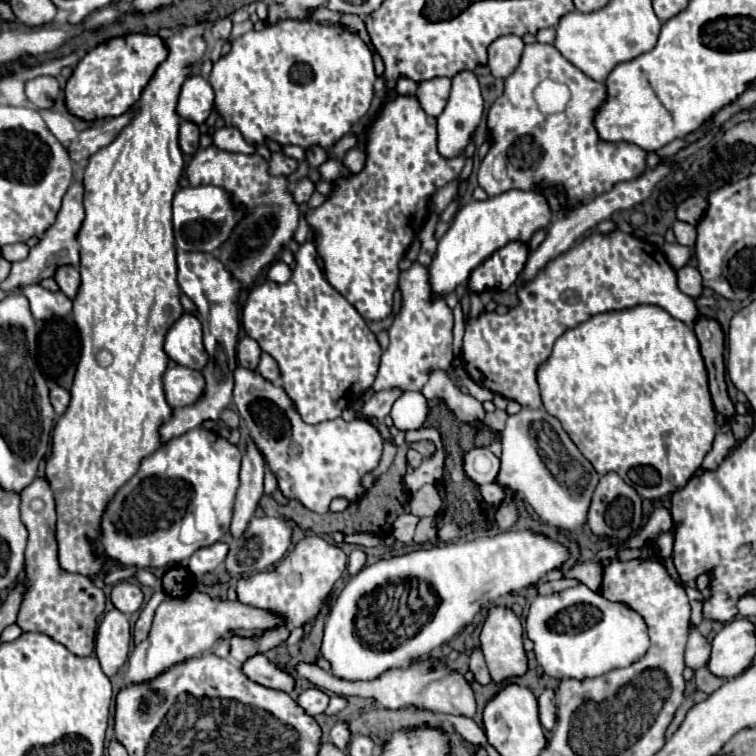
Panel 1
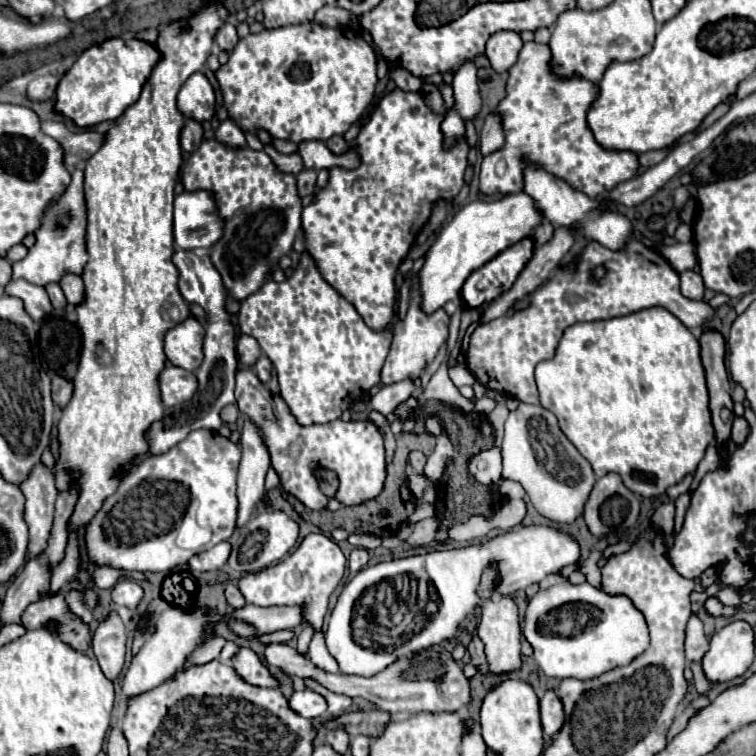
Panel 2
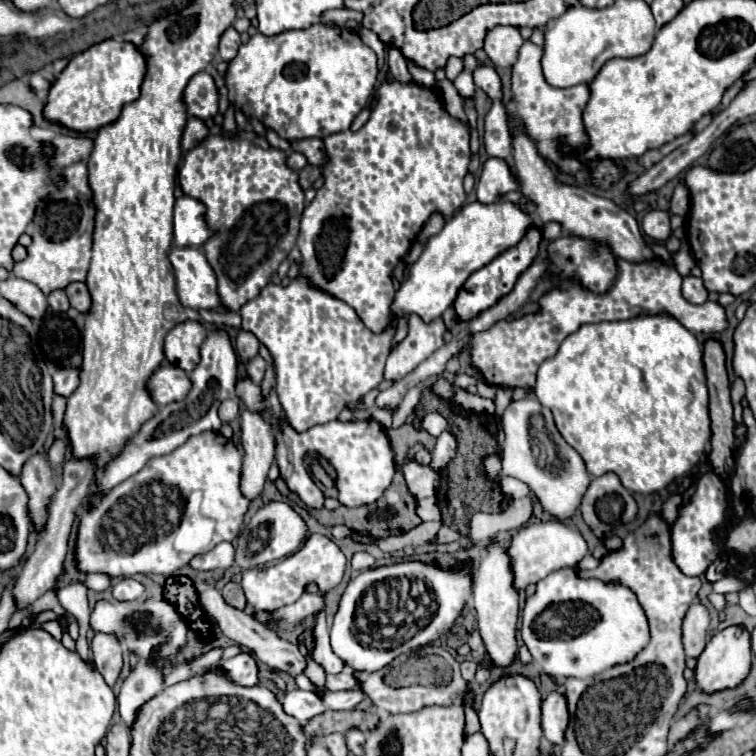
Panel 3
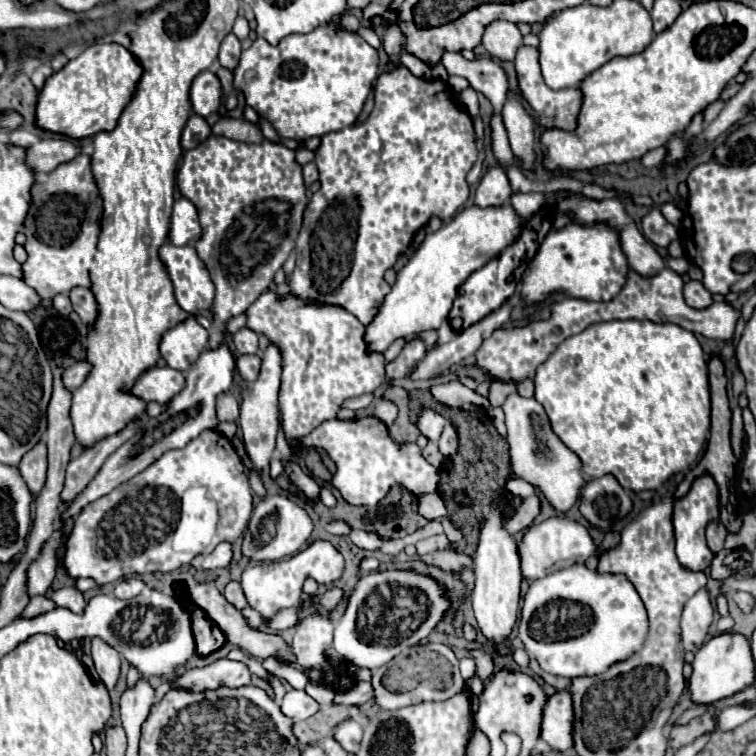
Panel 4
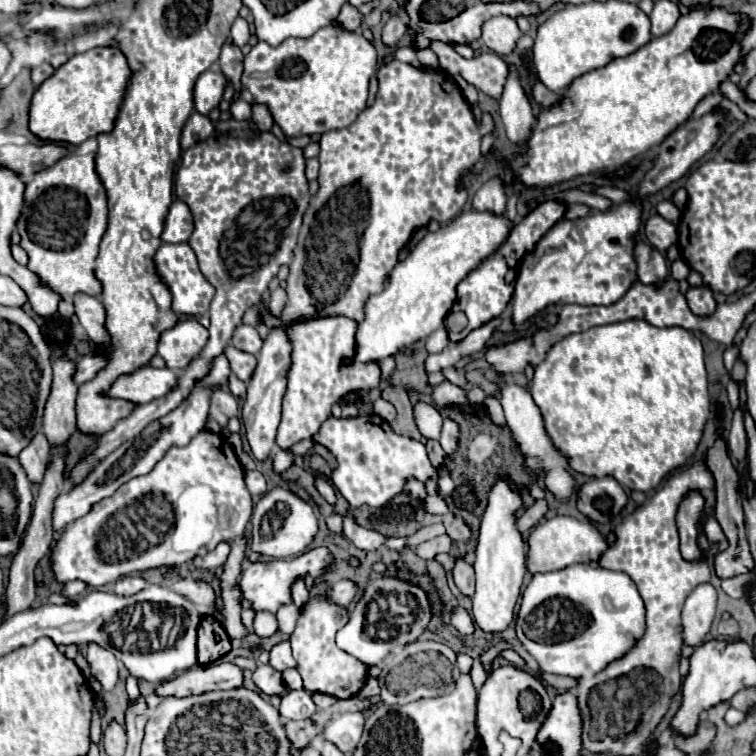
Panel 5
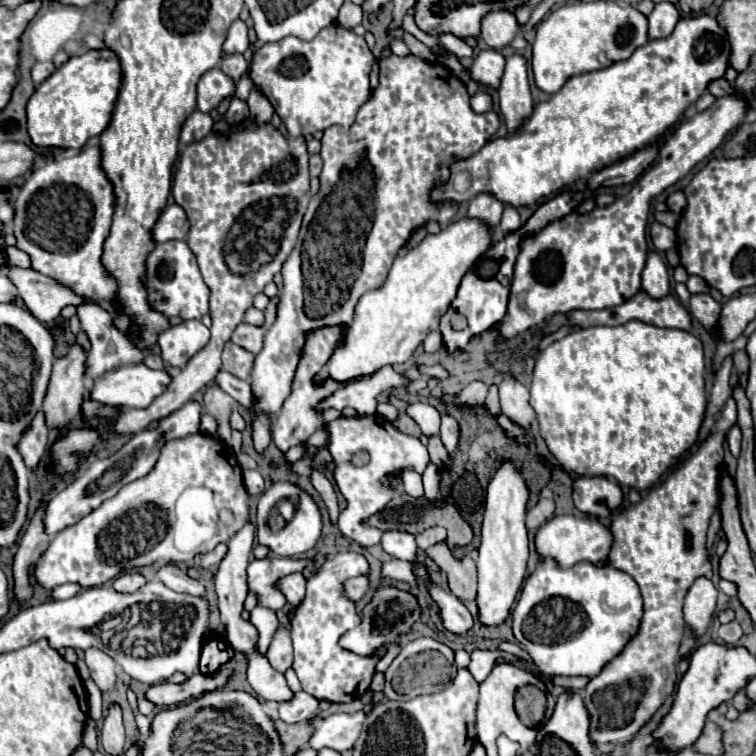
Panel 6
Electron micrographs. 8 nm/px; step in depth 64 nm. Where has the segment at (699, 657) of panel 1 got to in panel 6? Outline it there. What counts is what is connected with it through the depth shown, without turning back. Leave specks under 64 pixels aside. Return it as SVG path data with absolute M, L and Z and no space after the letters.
M698 578L684 600L684 622L690 626L692 636L698 640L706 630L716 610L718 590L708 578Z

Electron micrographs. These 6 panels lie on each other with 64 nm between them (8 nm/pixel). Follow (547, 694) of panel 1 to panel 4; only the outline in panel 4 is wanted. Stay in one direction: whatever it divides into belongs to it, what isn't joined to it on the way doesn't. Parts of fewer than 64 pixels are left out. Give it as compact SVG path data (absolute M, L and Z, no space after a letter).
M558 690L548 698L542 714L542 740L546 740L552 750L572 748L572 696L568 690Z

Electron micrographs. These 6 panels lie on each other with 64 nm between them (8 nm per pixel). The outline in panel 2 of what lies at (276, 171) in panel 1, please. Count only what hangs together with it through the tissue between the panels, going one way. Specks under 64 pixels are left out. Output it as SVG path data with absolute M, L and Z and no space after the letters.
M266 146L264 152L272 158L276 170L280 170L280 172L288 172L288 174L296 176L304 168L300 154L280 154L274 146Z

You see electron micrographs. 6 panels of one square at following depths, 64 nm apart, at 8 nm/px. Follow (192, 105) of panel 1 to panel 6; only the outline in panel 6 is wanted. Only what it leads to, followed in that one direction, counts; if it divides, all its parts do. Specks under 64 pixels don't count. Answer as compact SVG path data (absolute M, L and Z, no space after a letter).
M212 68L198 80L198 110L210 112L222 102L222 98L232 94L234 94L232 78L226 76L220 68Z

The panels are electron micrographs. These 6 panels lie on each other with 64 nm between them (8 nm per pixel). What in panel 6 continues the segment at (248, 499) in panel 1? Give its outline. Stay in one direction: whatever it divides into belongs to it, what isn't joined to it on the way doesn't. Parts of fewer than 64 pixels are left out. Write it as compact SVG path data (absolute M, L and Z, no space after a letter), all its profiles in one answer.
M392 54L380 60L380 84L368 102L360 108L356 122L350 126L350 134L342 134L340 126L324 130L320 152L324 160L320 190L310 200L298 242L282 268L284 288L280 290L278 318L266 332L264 348L256 356L252 368L252 394L256 394L256 410L248 412L252 416L252 442L258 454L262 454L272 442L272 424L278 418L282 402L290 394L304 334L312 328L352 322L360 296L384 284L398 250L408 242L412 232L424 226L428 220L436 220L442 228L450 224L460 204L434 204L430 202L430 192L432 188L446 184L450 178L450 166L476 154L498 130L498 126L500 120L496 112L476 114L470 108L466 86L442 64L424 62L416 56L398 58Z

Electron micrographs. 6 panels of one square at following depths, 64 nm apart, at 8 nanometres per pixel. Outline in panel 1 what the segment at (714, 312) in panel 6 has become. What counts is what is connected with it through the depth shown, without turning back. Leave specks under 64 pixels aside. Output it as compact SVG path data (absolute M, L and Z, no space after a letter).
M682 266L676 270L678 276L678 288L688 294L690 298L698 298L702 292L702 276L694 266Z

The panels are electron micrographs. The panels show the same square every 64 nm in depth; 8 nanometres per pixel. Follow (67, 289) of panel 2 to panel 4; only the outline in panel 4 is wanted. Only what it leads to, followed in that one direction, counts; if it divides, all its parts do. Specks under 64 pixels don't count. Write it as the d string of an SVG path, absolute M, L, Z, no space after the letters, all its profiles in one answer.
M76 286L76 290L70 290L70 302L74 312L86 322L92 324L96 314L98 314L98 306L96 306L96 298L90 290L84 290L82 286Z

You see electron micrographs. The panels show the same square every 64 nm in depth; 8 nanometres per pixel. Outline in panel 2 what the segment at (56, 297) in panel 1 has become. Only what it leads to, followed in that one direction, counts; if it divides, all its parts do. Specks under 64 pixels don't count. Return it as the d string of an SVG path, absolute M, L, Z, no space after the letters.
M12 280L6 284L6 294L22 298L26 312L30 314L32 320L42 320L44 316L54 312L54 306L52 306L52 302L42 286L30 284L26 280L18 280L18 282Z

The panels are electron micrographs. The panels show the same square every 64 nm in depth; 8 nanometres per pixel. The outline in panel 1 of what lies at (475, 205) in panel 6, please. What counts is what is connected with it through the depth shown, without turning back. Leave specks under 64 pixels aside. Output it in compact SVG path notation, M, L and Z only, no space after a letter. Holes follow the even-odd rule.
M528 44L524 48L520 66L504 80L504 94L492 104L488 112L488 136L490 136L490 150L480 164L478 170L478 184L486 190L488 196L498 196L506 190L540 190L540 186L562 186L566 192L568 206L576 208L580 202L590 202L596 196L608 192L614 184L638 178L646 170L646 152L640 146L632 146L628 142L604 142L596 134L594 118L596 110L604 104L606 86L588 78L584 72L576 70L552 44ZM552 78L558 82L568 84L572 88L572 100L562 114L546 116L538 112L534 102L534 88L544 80Z

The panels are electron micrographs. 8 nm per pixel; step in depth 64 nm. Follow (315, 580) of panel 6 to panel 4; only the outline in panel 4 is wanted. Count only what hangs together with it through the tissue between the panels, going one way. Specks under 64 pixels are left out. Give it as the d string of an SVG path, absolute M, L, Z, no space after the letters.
M310 614L306 616L298 632L294 634L292 650L298 658L298 664L304 668L318 668L324 672L324 684L340 690L346 690L352 686L352 676L346 674L332 674L332 662L324 656L324 650L332 644L332 630L334 624L328 622L326 616L320 614Z

